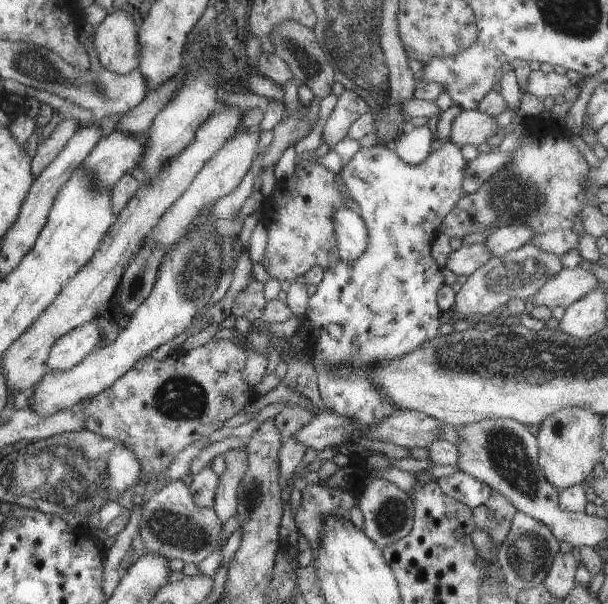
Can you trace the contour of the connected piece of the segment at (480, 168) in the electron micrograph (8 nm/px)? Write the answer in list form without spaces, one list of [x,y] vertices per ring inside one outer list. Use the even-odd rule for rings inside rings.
[[[479,152],[477,156],[466,162],[461,182],[465,194],[474,192],[487,178],[510,162],[510,153]]]

